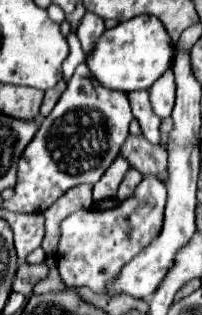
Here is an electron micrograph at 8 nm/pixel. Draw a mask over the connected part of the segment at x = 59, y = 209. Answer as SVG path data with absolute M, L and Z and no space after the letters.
M79 184L63 194L51 208L47 208L45 216L45 240L43 240L43 250L47 256L55 254L57 242L59 242L59 224L73 212L77 210L89 210L93 204L91 198L91 184Z

